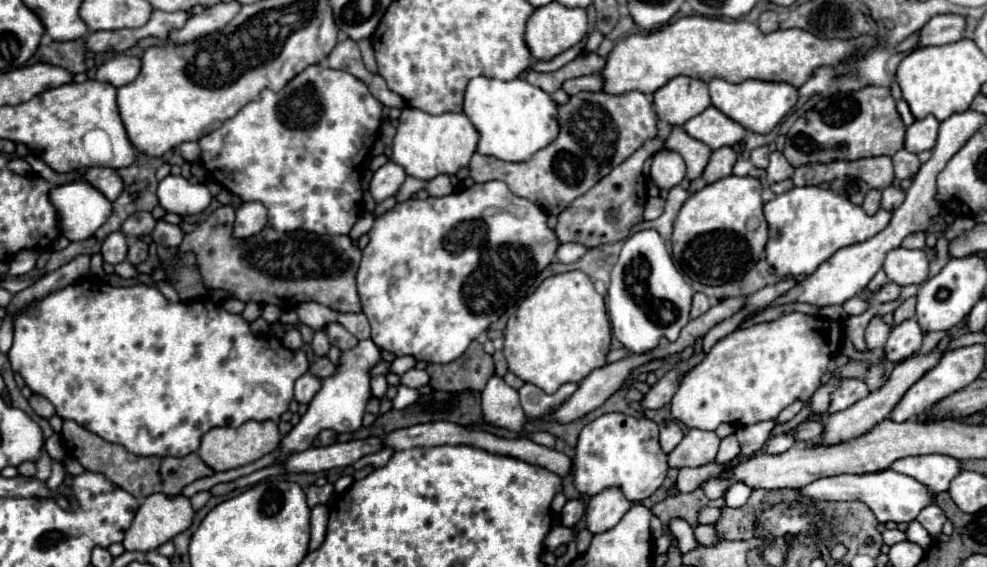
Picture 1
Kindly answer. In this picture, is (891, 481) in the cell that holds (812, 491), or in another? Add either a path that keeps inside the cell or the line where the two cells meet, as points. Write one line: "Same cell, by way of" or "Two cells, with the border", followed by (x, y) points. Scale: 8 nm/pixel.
Same cell, by way of (853, 489)

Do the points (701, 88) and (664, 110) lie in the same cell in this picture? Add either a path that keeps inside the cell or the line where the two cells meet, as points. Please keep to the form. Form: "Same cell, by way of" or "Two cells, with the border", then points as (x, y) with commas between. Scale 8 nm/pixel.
Same cell, by way of (677, 104)

